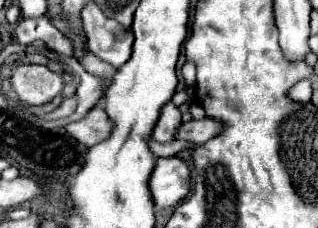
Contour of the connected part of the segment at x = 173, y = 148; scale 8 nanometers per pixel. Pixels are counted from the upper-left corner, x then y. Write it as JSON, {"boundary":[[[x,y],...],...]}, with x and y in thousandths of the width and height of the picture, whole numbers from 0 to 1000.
{"boundary":[[[547,614],[547,623],[535,623],[535,632],[503,632],[503,623],[472,623],[472,649],[478,649],[478,667],[484,667],[484,684],[547,684],[547,675],[560,675],[566,658],[579,658],[579,623],[560,623],[560,614]]]}

